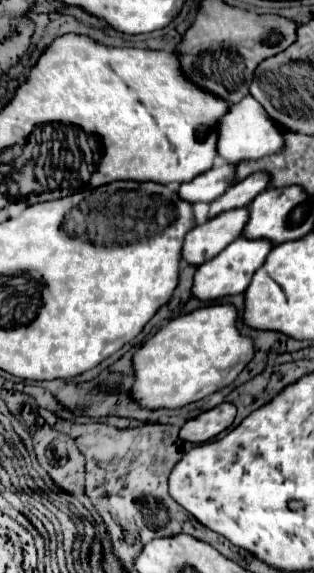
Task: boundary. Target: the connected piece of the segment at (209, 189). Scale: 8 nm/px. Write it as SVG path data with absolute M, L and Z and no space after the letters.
M218 162L204 174L198 174L194 180L178 186L178 194L193 205L196 223L204 223L212 200L222 196L234 182L236 166L230 162Z

